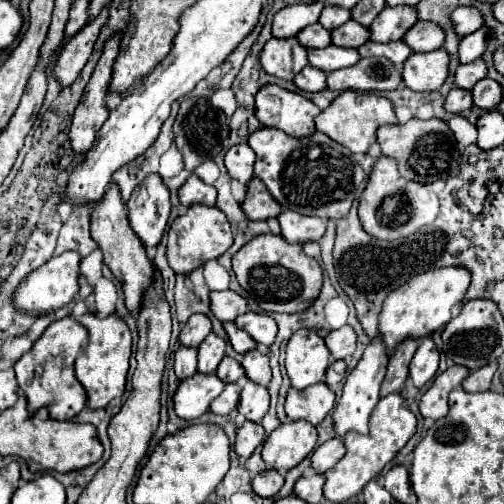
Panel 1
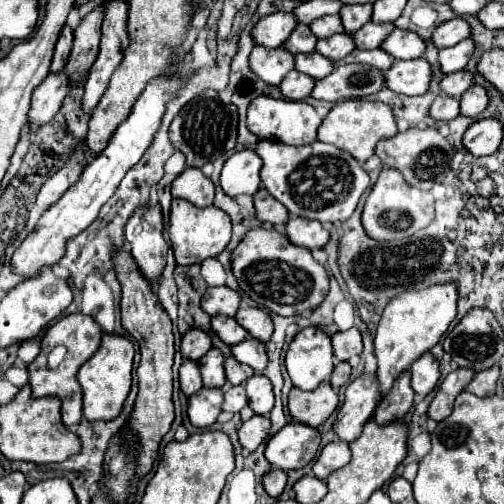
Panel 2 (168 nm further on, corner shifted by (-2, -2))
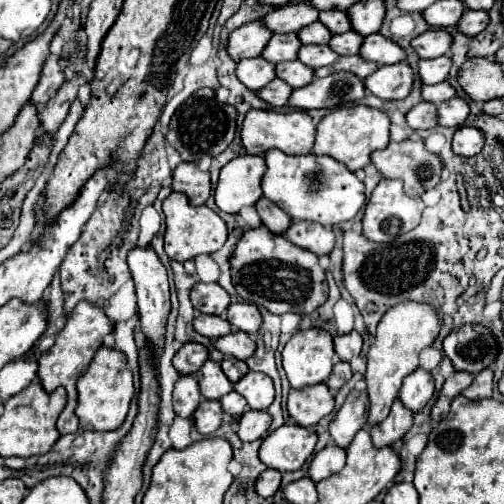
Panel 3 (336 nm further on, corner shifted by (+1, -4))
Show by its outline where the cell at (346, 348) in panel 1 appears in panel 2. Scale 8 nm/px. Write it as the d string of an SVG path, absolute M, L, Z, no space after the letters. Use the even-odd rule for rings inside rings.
M356 328L336 332L332 336L332 346L334 346L334 356L338 360L348 360L348 358L358 356L362 352L362 336Z

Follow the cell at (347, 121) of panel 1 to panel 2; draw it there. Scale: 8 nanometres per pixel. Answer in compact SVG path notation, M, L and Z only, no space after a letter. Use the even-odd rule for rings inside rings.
M344 100L338 102L328 116L322 120L318 128L318 140L326 144L334 144L346 152L350 152L358 162L366 162L376 148L380 138L390 138L398 134L396 120L392 108L384 102L368 102L368 100Z

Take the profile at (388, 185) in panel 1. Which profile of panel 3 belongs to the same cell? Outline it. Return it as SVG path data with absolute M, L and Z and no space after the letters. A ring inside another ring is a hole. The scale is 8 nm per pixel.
M383 178L375 186L375 190L373 190L373 194L365 206L363 234L365 234L365 238L369 238L373 242L391 242L391 240L395 240L395 236L401 236L419 224L423 208L425 206L421 202L421 198L411 198L403 192L403 182Z

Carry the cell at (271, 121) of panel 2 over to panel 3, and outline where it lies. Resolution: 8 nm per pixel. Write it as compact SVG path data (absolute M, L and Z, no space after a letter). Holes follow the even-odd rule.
M251 110L245 116L241 128L241 142L247 154L263 156L271 148L279 148L285 154L311 154L315 142L315 124L307 116L307 112L267 112L267 110Z

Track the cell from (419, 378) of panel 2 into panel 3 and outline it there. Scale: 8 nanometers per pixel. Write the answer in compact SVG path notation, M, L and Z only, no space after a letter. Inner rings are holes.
M417 368L415 372L411 372L401 386L399 392L399 400L403 402L405 408L409 408L413 414L421 412L425 408L425 404L431 400L435 388L433 388L433 378L427 370Z

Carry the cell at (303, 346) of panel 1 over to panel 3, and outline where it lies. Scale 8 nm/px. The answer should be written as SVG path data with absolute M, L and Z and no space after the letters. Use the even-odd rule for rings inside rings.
M323 328L299 330L283 348L283 368L293 388L325 382L333 368L333 336Z

